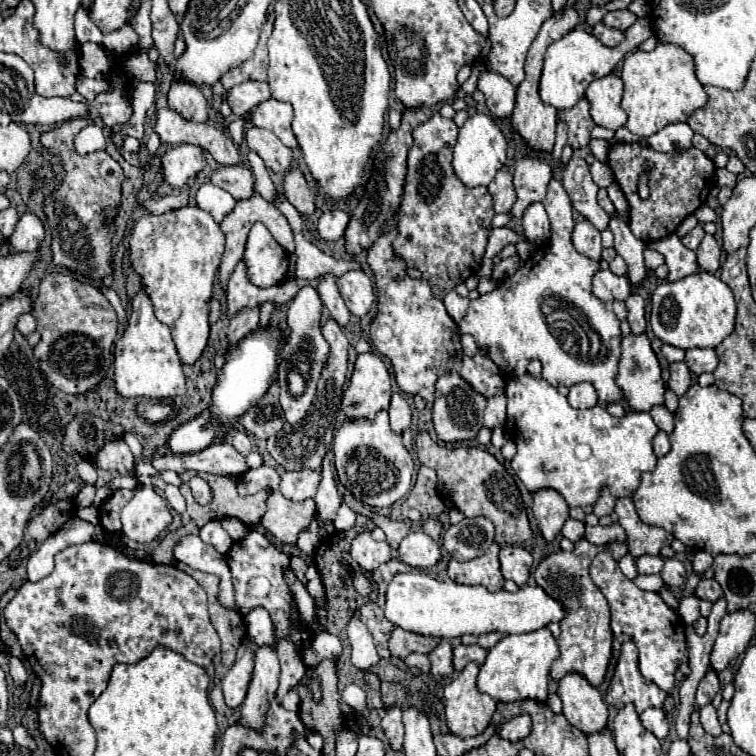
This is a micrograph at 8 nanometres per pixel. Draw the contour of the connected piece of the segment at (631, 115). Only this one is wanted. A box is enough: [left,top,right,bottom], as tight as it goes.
[622,43,708,135]

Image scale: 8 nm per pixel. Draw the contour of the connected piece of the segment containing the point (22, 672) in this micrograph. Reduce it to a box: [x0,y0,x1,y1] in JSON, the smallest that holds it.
[10,657,26,685]

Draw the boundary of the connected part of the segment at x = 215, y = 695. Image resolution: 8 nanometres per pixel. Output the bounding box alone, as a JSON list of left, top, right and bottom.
[210,685,232,715]

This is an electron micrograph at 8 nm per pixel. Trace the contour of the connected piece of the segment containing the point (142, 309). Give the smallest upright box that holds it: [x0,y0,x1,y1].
[114,291,186,399]

